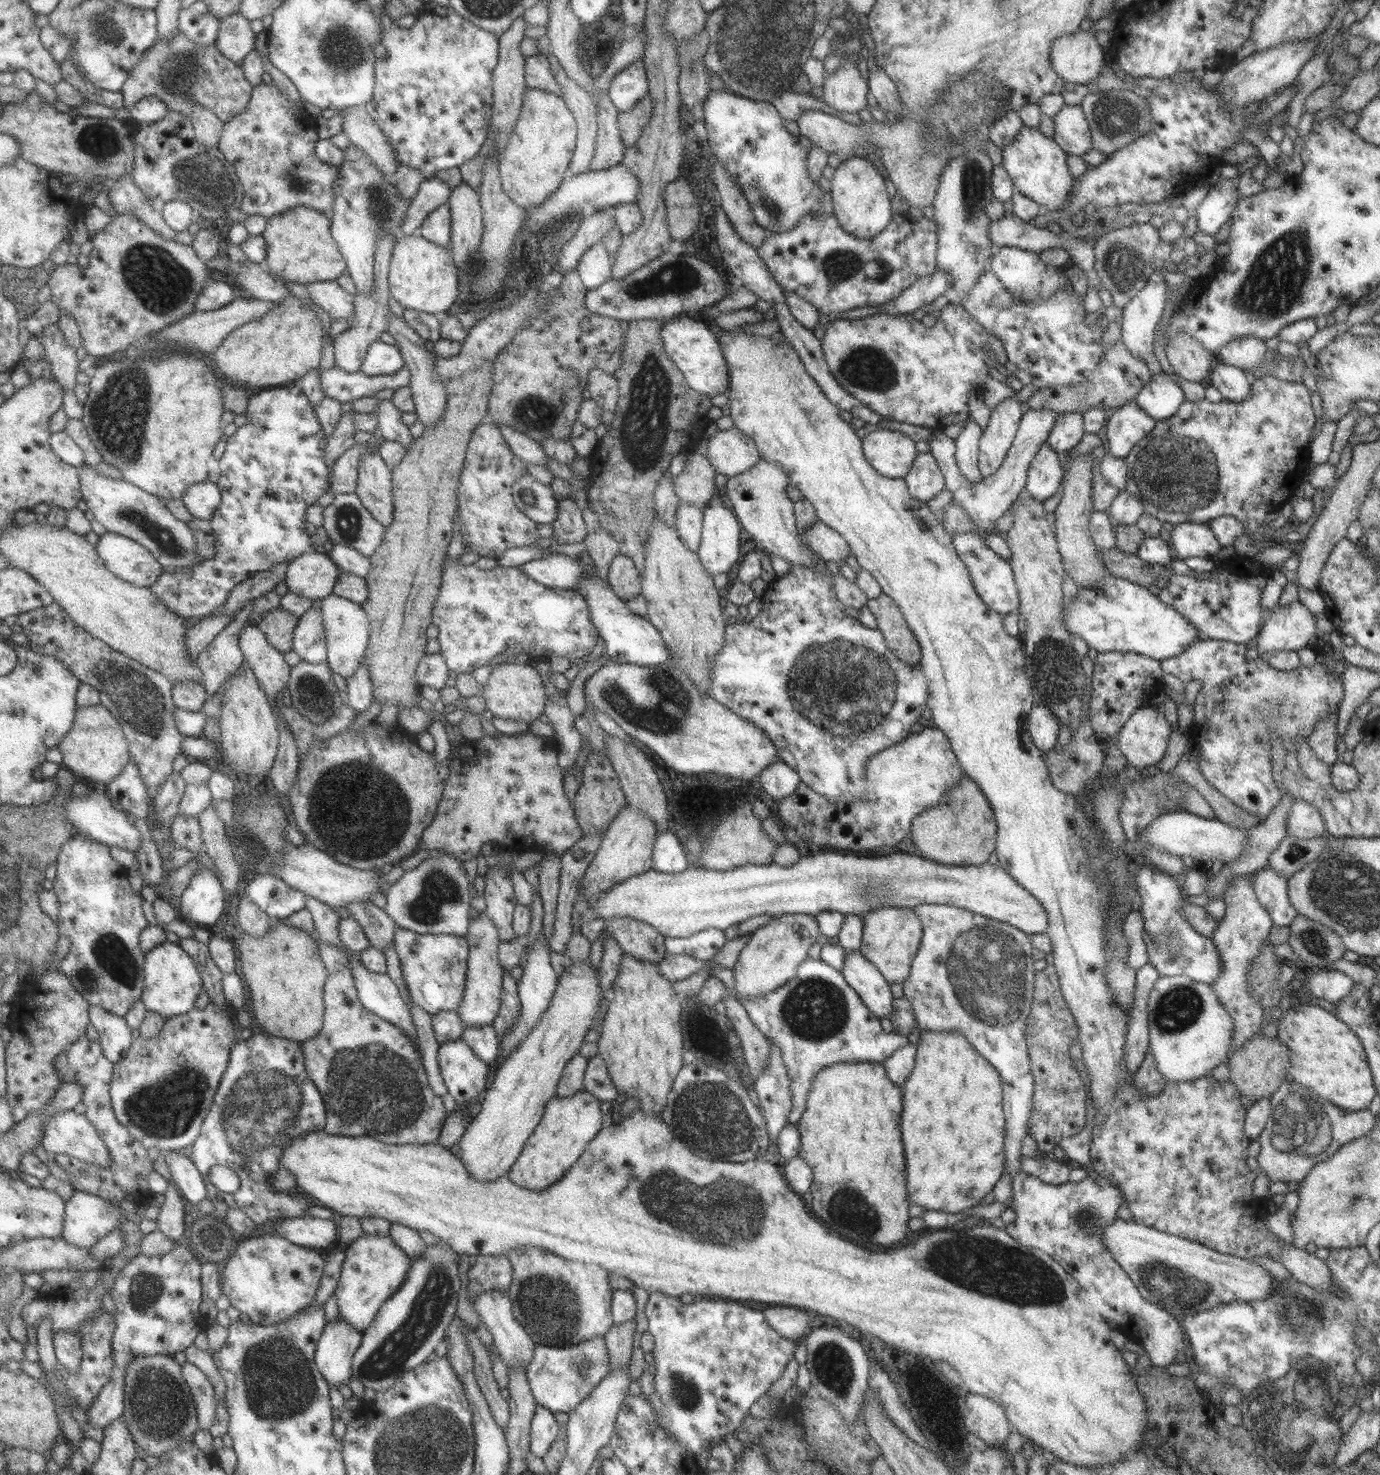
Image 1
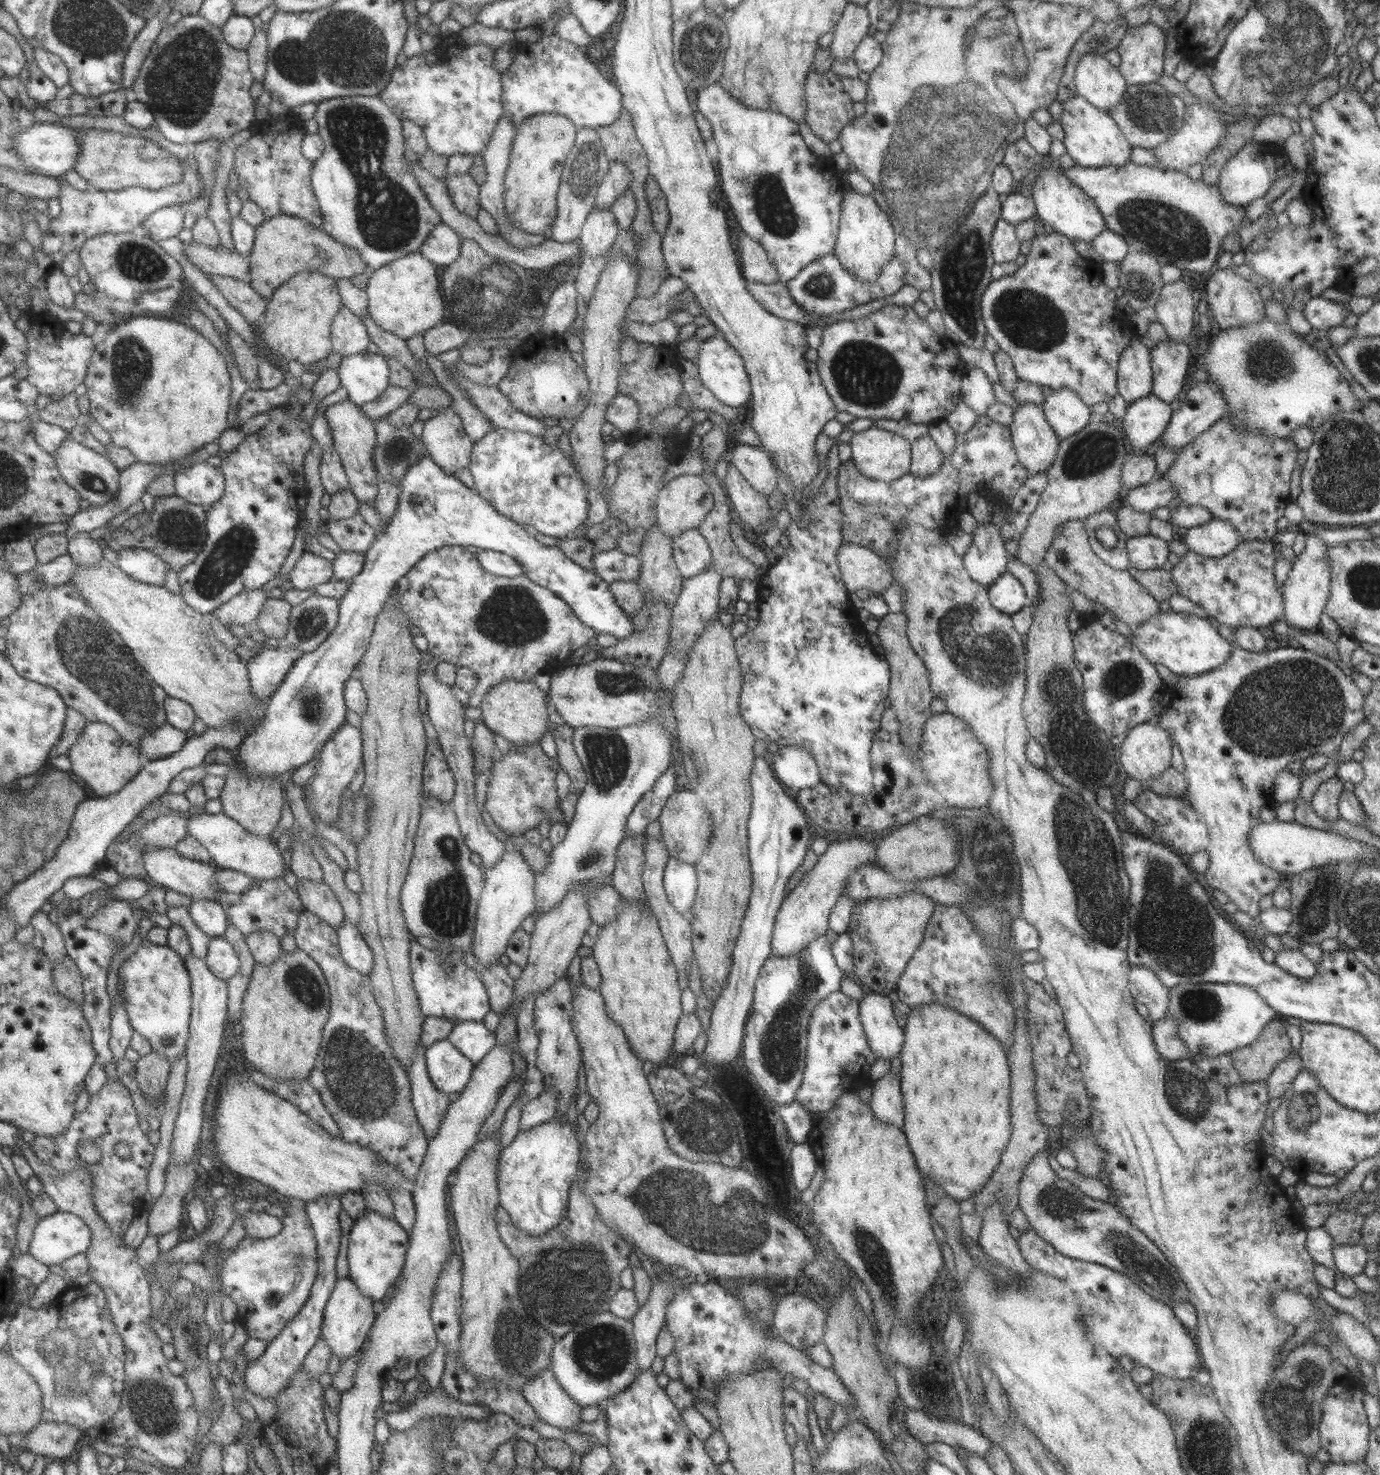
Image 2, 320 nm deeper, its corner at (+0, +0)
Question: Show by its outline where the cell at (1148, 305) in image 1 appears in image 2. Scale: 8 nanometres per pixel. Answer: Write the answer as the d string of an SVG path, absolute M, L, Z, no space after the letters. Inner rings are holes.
M1132 336L1132 342L1118 360L1116 393L1129 404L1151 392L1150 350L1143 345L1141 337Z

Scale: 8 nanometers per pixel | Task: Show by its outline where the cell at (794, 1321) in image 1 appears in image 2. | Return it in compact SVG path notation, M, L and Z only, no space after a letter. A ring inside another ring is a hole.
M798 1292L780 1293L772 1328L789 1346L805 1349L823 1336L826 1312Z

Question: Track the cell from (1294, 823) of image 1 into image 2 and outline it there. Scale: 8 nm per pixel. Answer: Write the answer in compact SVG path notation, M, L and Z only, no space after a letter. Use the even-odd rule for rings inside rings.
M1329 777L1322 782L1318 789L1313 793L1310 805L1317 816L1328 821L1334 821L1340 818L1338 813L1338 798L1343 789L1341 780L1335 777Z

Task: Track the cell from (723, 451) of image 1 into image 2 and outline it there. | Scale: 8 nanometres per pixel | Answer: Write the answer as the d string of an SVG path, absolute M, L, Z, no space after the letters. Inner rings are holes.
M737 443L726 457L728 464L733 465L758 494L768 496L776 489L778 477L775 475L775 468L766 450Z

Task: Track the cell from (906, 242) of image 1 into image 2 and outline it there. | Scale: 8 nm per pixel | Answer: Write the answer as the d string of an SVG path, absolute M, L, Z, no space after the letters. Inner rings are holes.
M832 252L813 260L813 263L807 265L805 269L801 269L792 280L785 284L791 300L800 306L801 310L808 312L808 314L822 314L822 316L837 315L874 298L894 294L902 286L903 263L895 254L883 265L879 277L873 283L863 283L843 270L843 267L839 265L839 260Z

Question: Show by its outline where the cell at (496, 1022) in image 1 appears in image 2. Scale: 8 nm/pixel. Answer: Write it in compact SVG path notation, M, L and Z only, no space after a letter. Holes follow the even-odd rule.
M497 962L477 969L487 991L490 1009L497 1015L503 1014L510 1006L514 980L509 977L505 965Z

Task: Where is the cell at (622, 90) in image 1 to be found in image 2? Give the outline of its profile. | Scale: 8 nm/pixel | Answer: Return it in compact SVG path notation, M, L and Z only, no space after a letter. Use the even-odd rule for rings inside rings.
M555 32L549 36L541 36L538 41L519 41L511 64L500 74L502 114L510 118L513 129L517 130L524 118L541 113L555 113L564 116L575 126L575 131L594 130L596 127L608 126L613 123L622 109L621 93L613 81L607 81L597 71L593 61L589 61L585 54L585 50L558 37Z

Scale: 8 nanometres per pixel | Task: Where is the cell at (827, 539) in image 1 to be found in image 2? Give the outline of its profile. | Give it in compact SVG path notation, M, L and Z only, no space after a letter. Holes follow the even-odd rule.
M842 542L837 549L837 564L848 594L865 588L870 595L879 596L894 582L889 564L872 550L858 544Z

